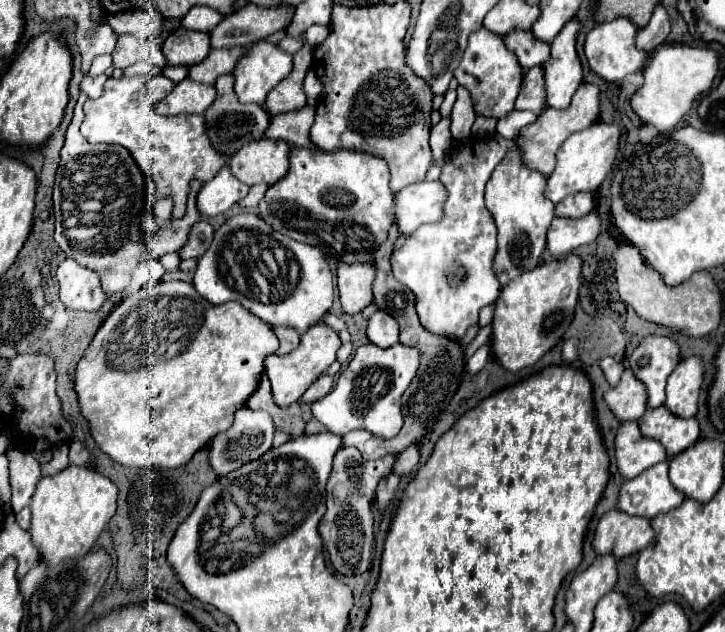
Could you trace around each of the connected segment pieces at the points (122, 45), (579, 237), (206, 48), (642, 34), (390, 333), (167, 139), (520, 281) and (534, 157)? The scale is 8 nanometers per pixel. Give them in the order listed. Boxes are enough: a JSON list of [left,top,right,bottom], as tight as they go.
[[112,35,138,69],[548,209,602,257],[162,27,210,67],[636,3,670,53],[368,311,398,347],[80,75,224,217],[492,255,584,373],[520,83,600,175]]

